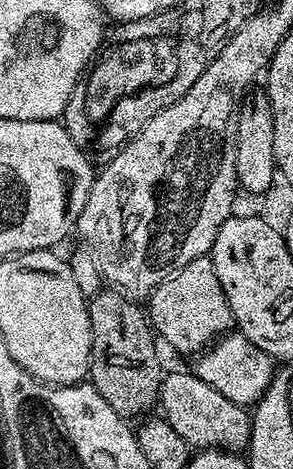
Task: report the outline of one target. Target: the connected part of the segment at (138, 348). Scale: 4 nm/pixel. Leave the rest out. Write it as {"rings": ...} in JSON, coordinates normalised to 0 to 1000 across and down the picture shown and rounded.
{"rings":[[[348,614],[321,635],[300,638],[300,648],[317,710],[300,812],[430,896],[519,876],[509,872],[539,864],[556,787],[522,740],[529,712],[498,663],[396,614]]]}

